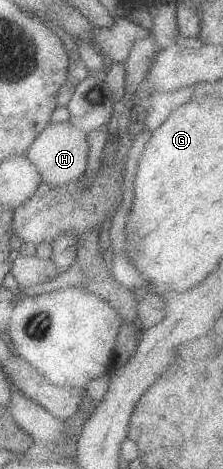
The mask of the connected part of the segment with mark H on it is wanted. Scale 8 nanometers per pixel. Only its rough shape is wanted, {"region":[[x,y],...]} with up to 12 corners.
{"region":[[50,122],[29,145],[41,181],[61,186],[87,165],[85,133]]}

